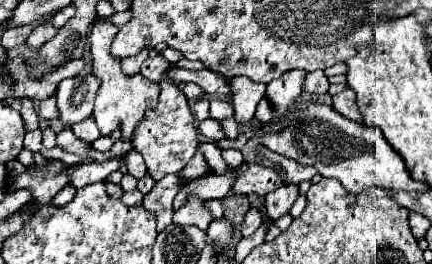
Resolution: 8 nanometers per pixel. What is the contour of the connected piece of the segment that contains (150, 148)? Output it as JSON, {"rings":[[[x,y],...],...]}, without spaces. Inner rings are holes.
{"rings":[[[163,55],[149,57],[141,67],[141,75],[145,75],[151,81],[159,81],[161,95],[159,95],[159,105],[155,109],[149,109],[141,129],[137,129],[137,135],[133,137],[133,147],[143,155],[147,173],[155,181],[163,179],[167,173],[179,173],[187,165],[187,161],[195,155],[197,141],[199,141],[189,101],[185,99],[181,89],[177,85],[173,85],[171,81],[167,81],[163,75],[167,67],[169,67],[169,63],[165,61]]]}

